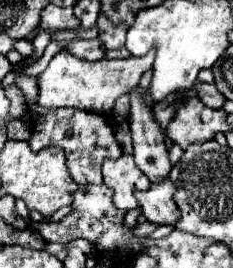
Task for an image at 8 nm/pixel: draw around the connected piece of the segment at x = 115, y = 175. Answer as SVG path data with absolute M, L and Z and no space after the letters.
M124 153L116 161L106 161L102 167L104 183L114 191L114 205L122 211L138 209L138 201L134 197L134 191L146 191L150 187L150 181L138 167L134 165L132 155Z

